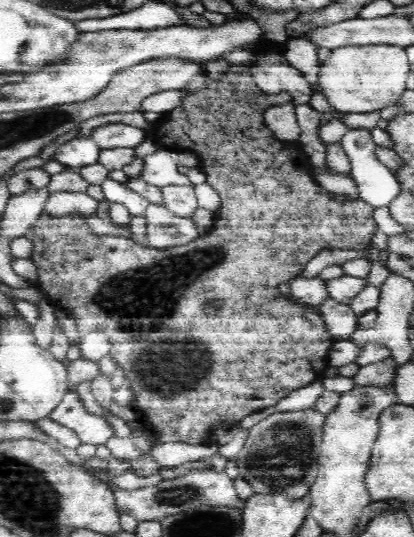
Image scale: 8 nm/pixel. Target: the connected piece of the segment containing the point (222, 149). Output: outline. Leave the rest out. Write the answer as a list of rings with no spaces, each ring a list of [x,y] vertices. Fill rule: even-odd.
[[[232,65],[219,79],[211,79],[205,73],[196,75],[181,90],[184,94],[181,104],[170,112],[162,114],[152,124],[149,139],[158,144],[160,148],[166,148],[168,151],[178,153],[187,151],[190,154],[196,154],[200,159],[199,170],[207,176],[206,183],[219,194],[221,206],[215,212],[216,218],[213,225],[202,238],[183,246],[166,249],[138,245],[134,240],[122,238],[120,235],[94,234],[88,227],[86,217],[79,212],[70,212],[59,217],[43,212],[42,216],[36,219],[34,224],[22,235],[33,245],[31,259],[37,266],[36,286],[54,308],[68,309],[72,312],[76,322],[80,324],[80,328],[84,328],[84,330],[86,330],[86,326],[90,326],[90,328],[96,328],[96,333],[106,332],[106,336],[116,336],[116,334],[124,336],[124,332],[126,332],[128,336],[134,338],[134,342],[112,340],[109,363],[120,366],[125,372],[127,385],[132,388],[134,394],[132,405],[140,410],[143,428],[146,427],[146,429],[158,433],[158,438],[154,442],[156,444],[172,441],[186,444],[209,443],[207,432],[216,425],[241,421],[249,414],[276,404],[281,398],[292,394],[294,390],[318,382],[323,377],[322,374],[326,367],[330,365],[329,354],[336,339],[328,332],[324,319],[317,308],[313,311],[308,311],[306,308],[304,310],[288,310],[287,308],[278,310],[276,308],[279,305],[278,302],[286,296],[278,288],[278,284],[282,284],[282,282],[288,284],[289,279],[298,277],[298,274],[306,268],[306,264],[320,250],[336,250],[336,248],[339,250],[365,250],[371,246],[372,234],[378,228],[373,217],[375,207],[360,198],[339,202],[333,199],[330,192],[315,182],[308,159],[306,157],[292,157],[288,150],[288,142],[276,139],[272,135],[272,131],[266,126],[264,112],[270,106],[282,105],[291,101],[291,94],[288,91],[268,94],[260,90],[260,87],[253,81],[252,73],[247,65]],[[266,286],[268,286],[270,295],[248,294],[250,288],[266,288]]]

